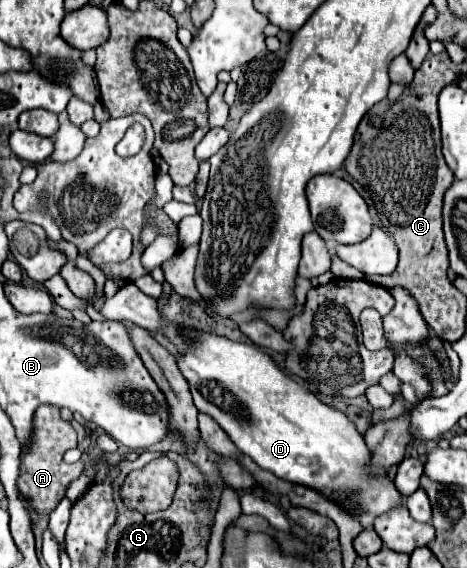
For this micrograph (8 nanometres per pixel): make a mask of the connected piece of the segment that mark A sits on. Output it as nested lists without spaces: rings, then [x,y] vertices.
[[[42,404],[34,416],[34,444],[26,452],[22,452],[22,464],[20,464],[22,468],[20,468],[20,480],[18,480],[18,488],[22,496],[28,498],[38,512],[50,514],[58,506],[58,502],[64,498],[70,482],[74,482],[82,474],[84,470],[82,460],[74,464],[64,462],[66,450],[76,448],[76,444],[78,444],[76,430],[68,420],[62,420],[60,408]]]

